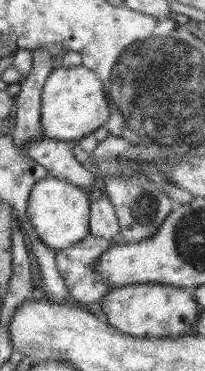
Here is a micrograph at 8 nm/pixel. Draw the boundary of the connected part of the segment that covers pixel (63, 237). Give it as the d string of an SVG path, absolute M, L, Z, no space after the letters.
M47 177L37 180L27 199L27 216L37 236L57 253L85 239L89 233L90 203L83 188L63 180Z

